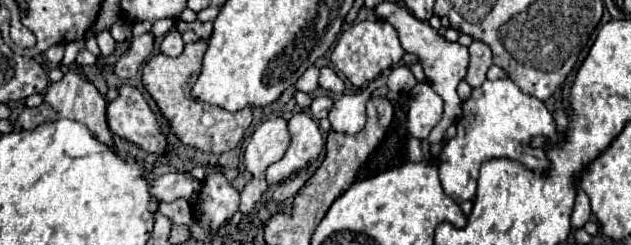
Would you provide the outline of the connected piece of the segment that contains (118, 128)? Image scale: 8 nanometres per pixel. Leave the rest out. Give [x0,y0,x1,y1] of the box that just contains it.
[106,88,170,154]

